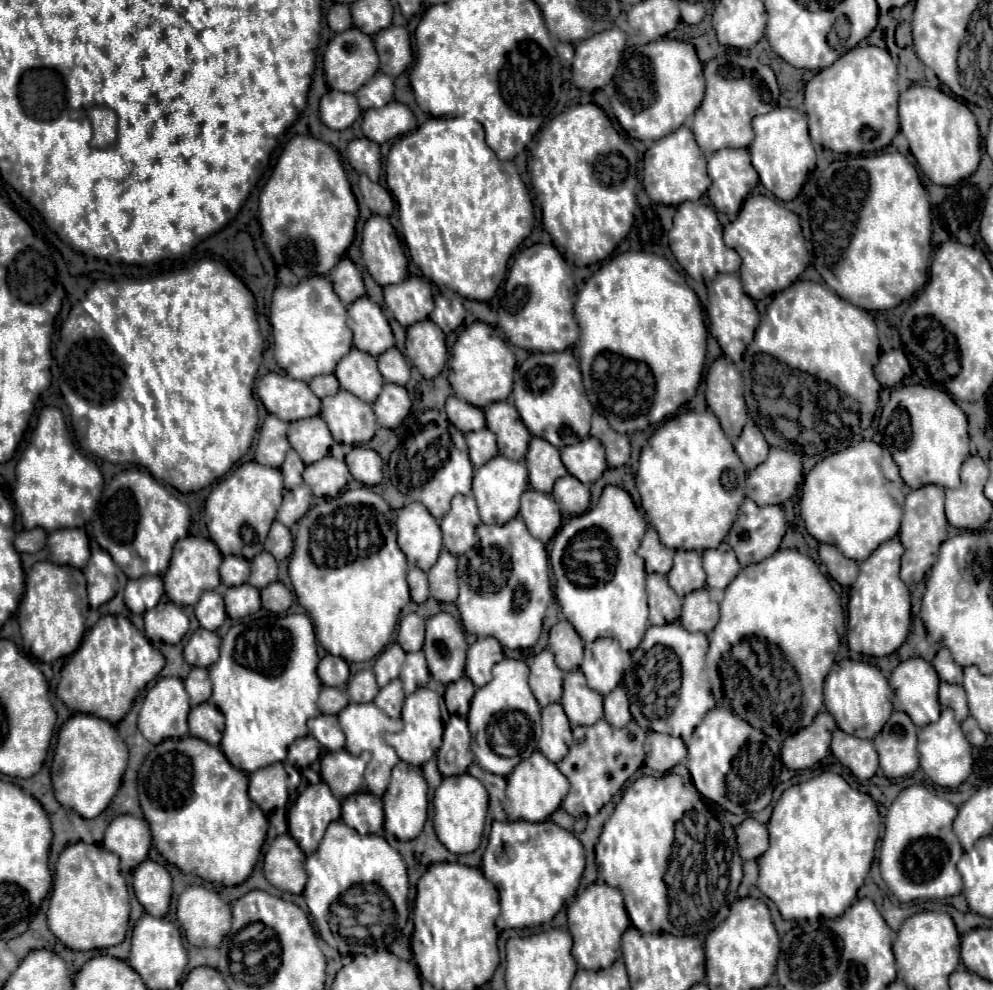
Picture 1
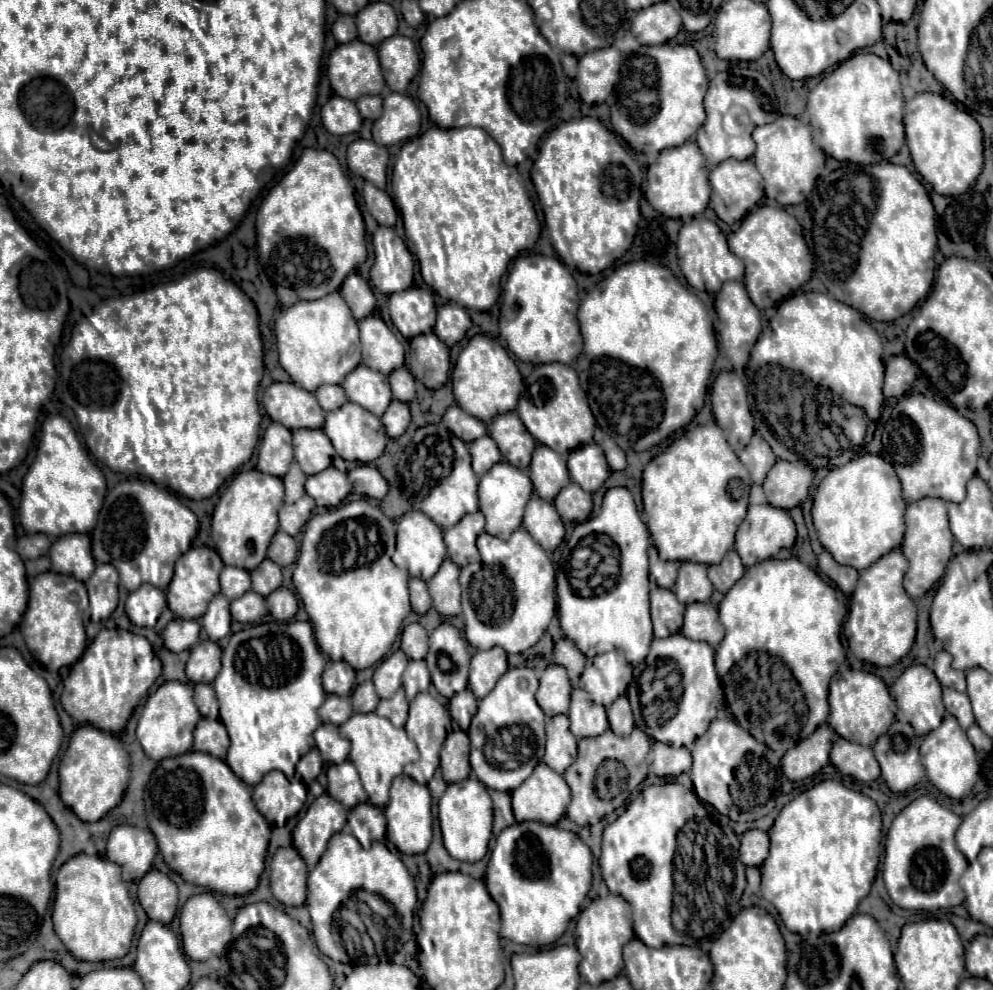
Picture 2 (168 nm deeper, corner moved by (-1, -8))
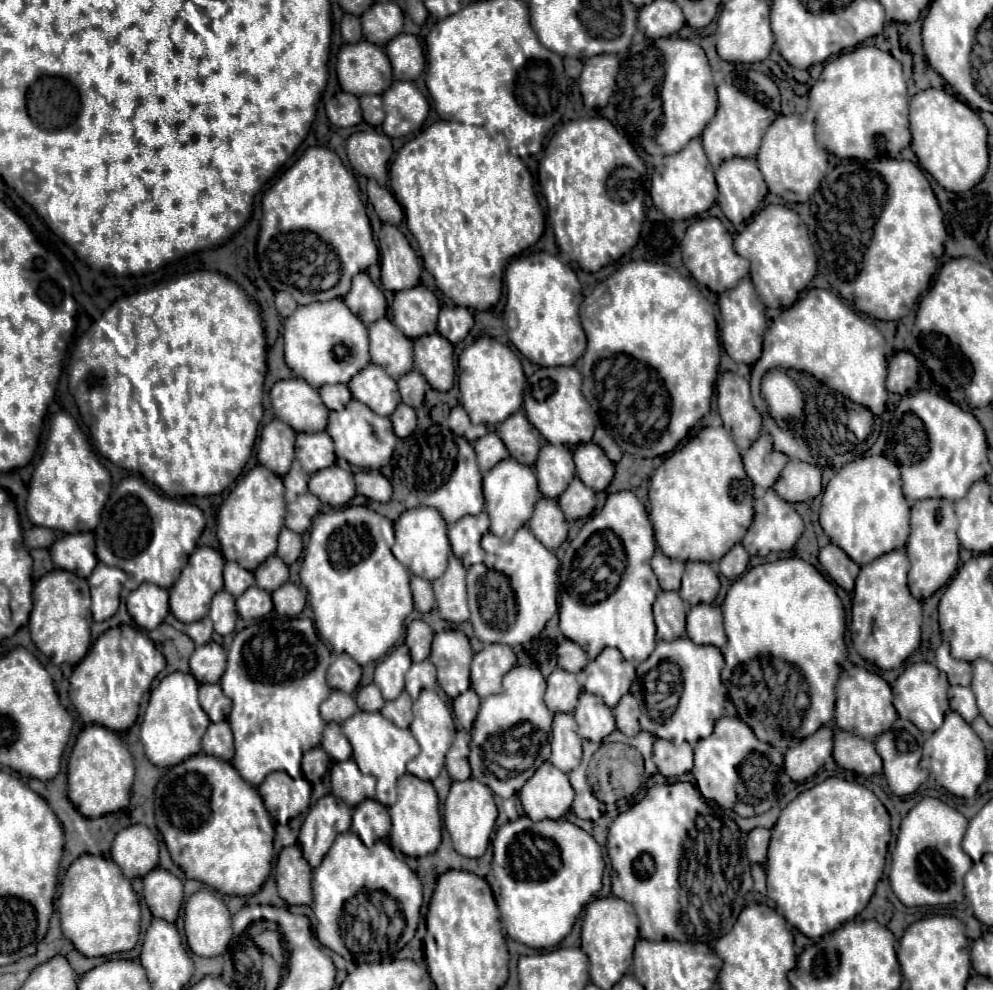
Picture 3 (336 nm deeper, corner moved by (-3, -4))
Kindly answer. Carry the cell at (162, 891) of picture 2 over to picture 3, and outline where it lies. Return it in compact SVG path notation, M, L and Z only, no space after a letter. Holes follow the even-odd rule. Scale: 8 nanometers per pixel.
M155 867L143 877L143 897L153 917L173 923L183 903L183 883L169 871Z

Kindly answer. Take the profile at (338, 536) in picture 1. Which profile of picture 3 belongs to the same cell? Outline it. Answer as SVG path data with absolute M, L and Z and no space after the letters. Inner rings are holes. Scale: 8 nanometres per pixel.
M343 507L331 513L319 513L313 519L307 553L301 567L301 583L309 591L309 603L315 613L319 637L337 653L351 655L359 665L381 659L401 637L405 617L413 611L409 589L409 571L401 565L381 535L381 515L367 507Z

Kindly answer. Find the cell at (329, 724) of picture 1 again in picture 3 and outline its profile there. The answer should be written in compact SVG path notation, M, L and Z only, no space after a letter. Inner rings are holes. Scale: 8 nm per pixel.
M327 723L325 731L323 731L321 747L335 761L347 761L347 759L351 759L351 743L347 743L347 737L343 735L339 723Z

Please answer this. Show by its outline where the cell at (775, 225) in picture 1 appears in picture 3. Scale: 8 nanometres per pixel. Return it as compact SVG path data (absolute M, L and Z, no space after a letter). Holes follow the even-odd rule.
M785 205L763 207L735 237L735 251L751 261L751 281L765 307L791 307L817 273L815 249L799 215Z

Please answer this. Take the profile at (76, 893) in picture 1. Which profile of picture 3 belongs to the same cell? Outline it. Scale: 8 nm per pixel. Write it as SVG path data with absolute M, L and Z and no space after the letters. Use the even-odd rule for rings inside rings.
M81 855L67 869L57 901L61 931L85 957L105 957L131 951L139 939L139 901L131 883L123 877L115 861L95 855Z

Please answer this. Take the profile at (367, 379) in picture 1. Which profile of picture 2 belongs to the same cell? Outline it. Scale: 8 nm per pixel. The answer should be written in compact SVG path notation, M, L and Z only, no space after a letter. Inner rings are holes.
M357 365L341 383L349 401L365 407L369 413L381 417L391 403L391 389L385 375L365 365Z

